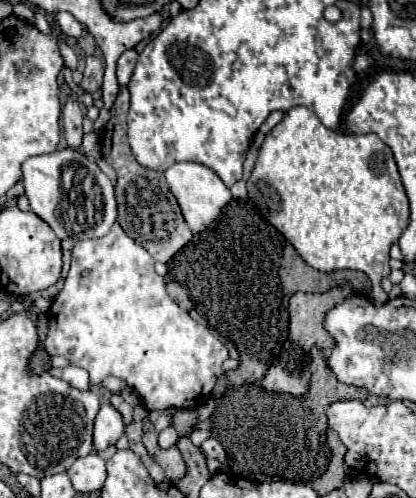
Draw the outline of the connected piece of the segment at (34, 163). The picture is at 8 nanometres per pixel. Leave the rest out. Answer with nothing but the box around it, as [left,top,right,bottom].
[22,148,116,238]

